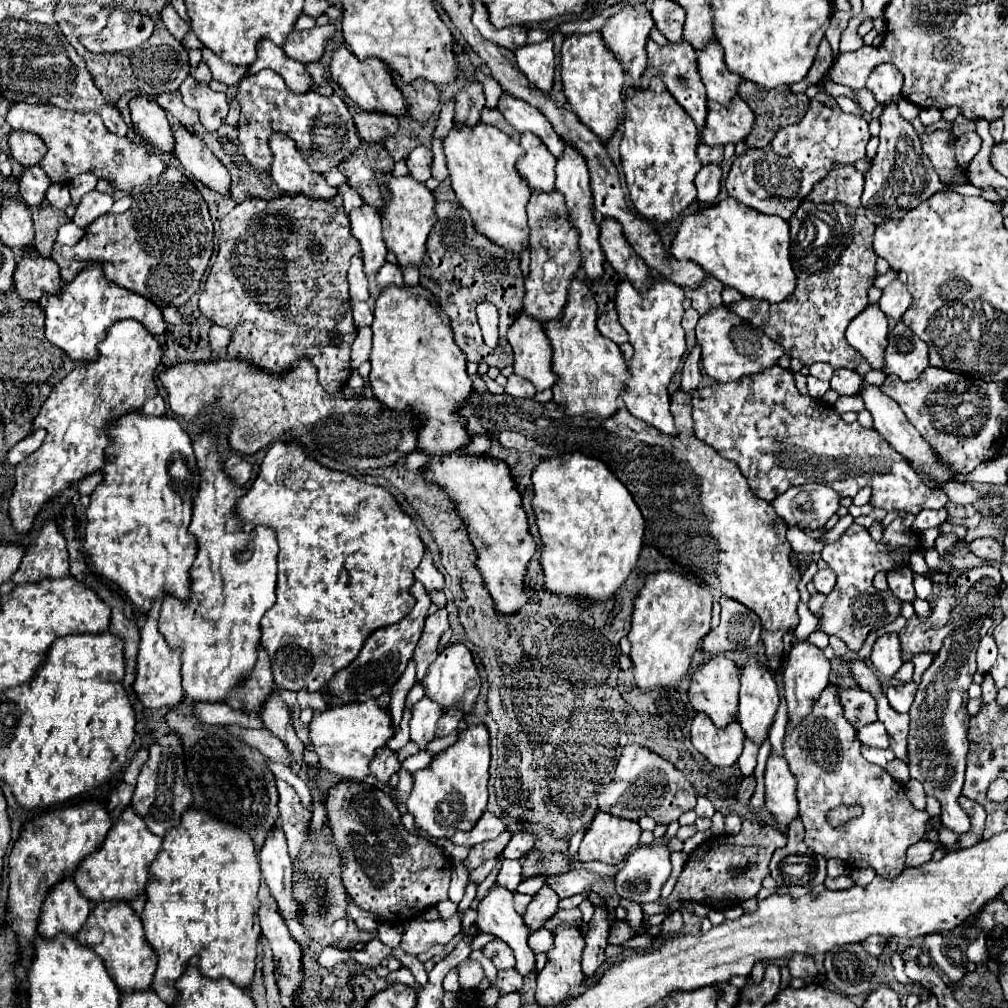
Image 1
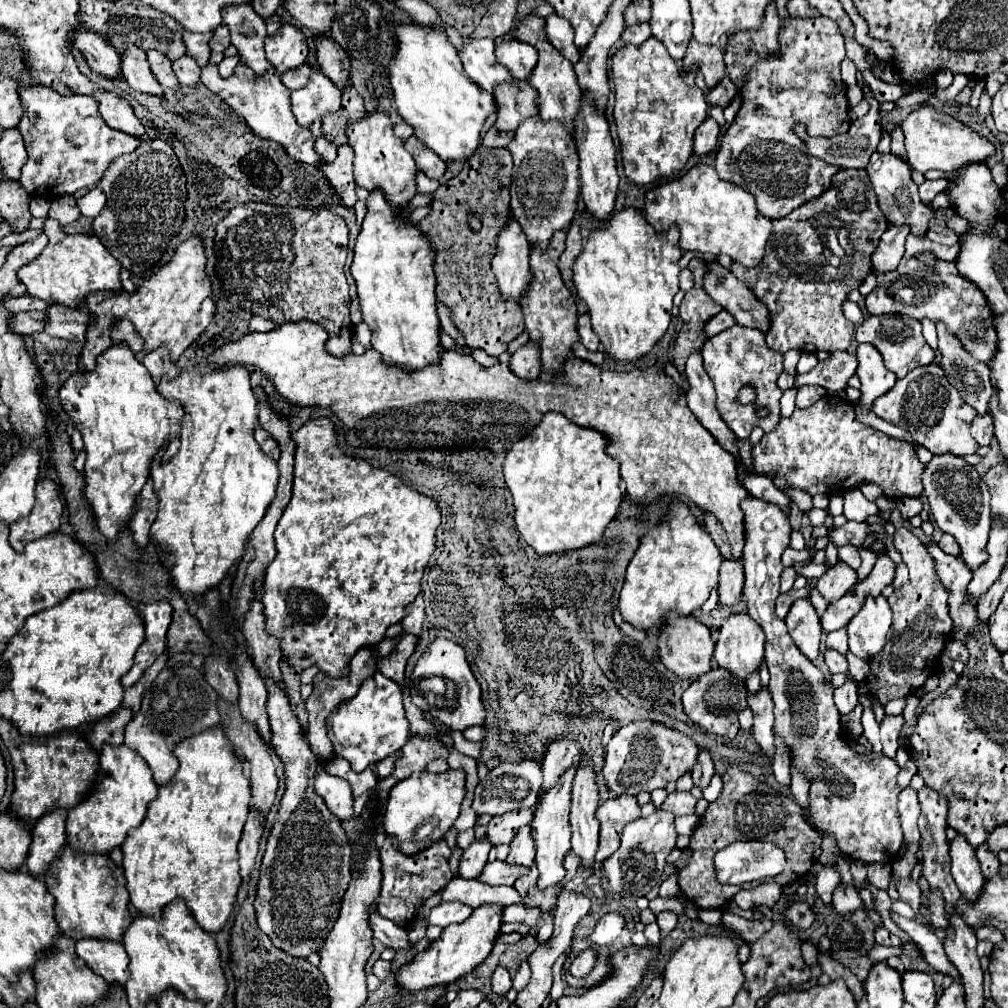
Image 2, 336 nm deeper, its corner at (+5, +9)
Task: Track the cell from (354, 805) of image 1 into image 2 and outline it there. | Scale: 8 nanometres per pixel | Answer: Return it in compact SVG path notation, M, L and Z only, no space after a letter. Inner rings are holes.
M386 839L380 849L382 875L384 875L380 899L378 899L380 915L394 921L398 927L406 929L414 921L414 917L418 915L424 901L428 897L432 897L436 891L440 891L452 879L448 857L450 857L450 847L446 845L444 839L436 841L432 847L428 847L426 851L422 851L418 855L412 855L412 857L402 855L398 851L394 839Z

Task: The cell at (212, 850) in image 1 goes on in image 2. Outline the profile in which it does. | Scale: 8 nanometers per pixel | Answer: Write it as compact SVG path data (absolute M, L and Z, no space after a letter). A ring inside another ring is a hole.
M214 725L212 729L180 741L172 753L180 763L178 771L168 783L158 787L158 797L150 801L148 815L144 815L140 827L128 831L122 843L122 867L130 905L134 905L136 913L158 919L162 907L180 897L186 901L198 925L214 935L228 921L234 909L236 891L242 883L236 847L250 809L250 781L246 779L242 761L234 755L234 747L224 735L222 725Z

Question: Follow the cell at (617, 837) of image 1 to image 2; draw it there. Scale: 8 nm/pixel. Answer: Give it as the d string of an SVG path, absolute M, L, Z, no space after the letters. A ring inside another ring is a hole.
M632 795L610 797L596 811L600 821L600 845L596 851L596 861L602 863L620 847L620 835L628 821L640 817L640 805Z

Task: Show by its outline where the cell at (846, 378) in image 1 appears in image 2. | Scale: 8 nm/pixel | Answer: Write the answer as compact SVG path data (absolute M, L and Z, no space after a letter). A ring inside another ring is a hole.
M834 351L830 357L822 363L818 363L810 373L798 375L794 381L794 387L800 389L802 385L818 385L826 391L842 391L846 389L848 379L856 373L858 361L856 355L848 351Z

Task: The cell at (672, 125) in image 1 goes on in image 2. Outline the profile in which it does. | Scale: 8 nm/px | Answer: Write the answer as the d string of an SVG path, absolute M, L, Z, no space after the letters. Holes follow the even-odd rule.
M650 37L642 45L624 45L612 55L612 81L616 93L614 121L626 177L636 185L674 179L692 155L692 137L706 119L706 97L695 85L697 70L682 71L666 47Z

